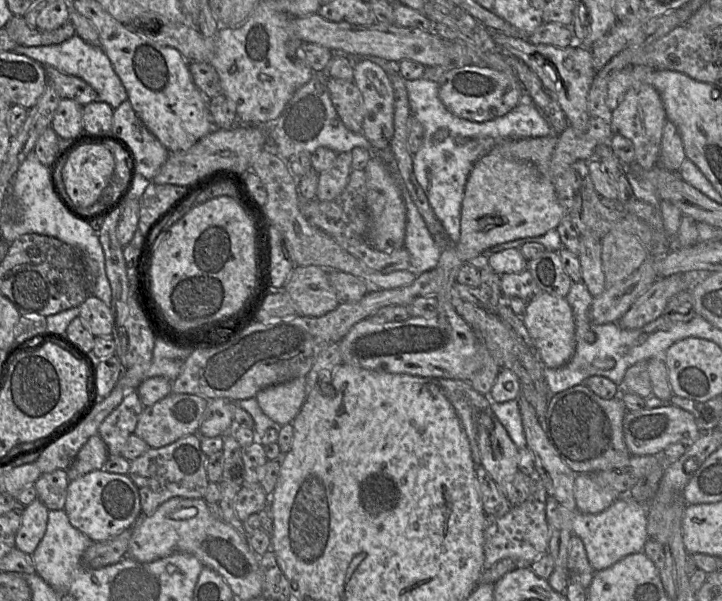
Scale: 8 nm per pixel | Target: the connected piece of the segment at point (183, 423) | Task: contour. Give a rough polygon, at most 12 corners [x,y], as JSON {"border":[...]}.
{"border":[[173,394],[144,407],[134,434],[160,448],[197,434],[208,400]]}

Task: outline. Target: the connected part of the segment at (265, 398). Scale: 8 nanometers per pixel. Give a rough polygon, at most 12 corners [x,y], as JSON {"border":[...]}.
{"border":[[306,378],[255,396],[276,426],[291,423],[306,399]]}

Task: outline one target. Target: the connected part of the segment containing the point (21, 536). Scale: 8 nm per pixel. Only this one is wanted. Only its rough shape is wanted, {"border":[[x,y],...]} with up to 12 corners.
{"border":[[39,499],[25,507],[15,548],[28,555],[46,532],[48,508]]}

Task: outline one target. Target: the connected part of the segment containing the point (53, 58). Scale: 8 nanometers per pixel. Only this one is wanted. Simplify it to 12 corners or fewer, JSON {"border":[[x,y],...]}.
{"border":[[78,35],[16,46],[43,66],[81,78],[114,110],[127,91],[100,47]]}

